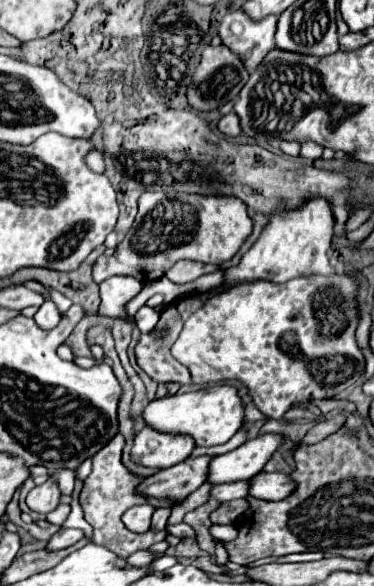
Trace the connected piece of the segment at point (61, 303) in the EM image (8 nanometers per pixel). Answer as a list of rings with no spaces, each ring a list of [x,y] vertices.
[[[45,286],[45,290],[47,290],[47,294],[51,296],[51,300],[57,304],[57,308],[59,308],[59,312],[63,314],[69,306],[71,306],[71,302],[61,294],[61,292],[57,292],[55,288],[51,288],[51,286]]]

